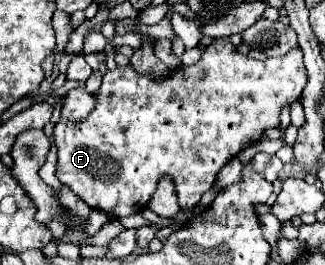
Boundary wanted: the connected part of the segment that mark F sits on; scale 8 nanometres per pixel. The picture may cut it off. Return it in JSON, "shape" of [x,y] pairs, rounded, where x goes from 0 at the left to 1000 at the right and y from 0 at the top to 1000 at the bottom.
{"shape":[[[702,143],[658,151],[591,249],[548,249],[511,294],[462,294],[425,279],[400,242],[332,264],[295,347],[302,392],[265,460],[178,460],[166,475],[166,536],[178,558],[172,672],[240,732],[277,785],[314,792],[345,823],[382,823],[437,800],[480,725],[498,664],[523,664],[542,709],[548,770],[566,792],[597,785],[622,732],[658,702],[677,634],[745,566],[794,536],[825,483],[862,475],[874,400],[923,370],[942,317],[942,257],[929,189],[892,189],[868,219],[812,234],[775,226],[726,189]]]}

